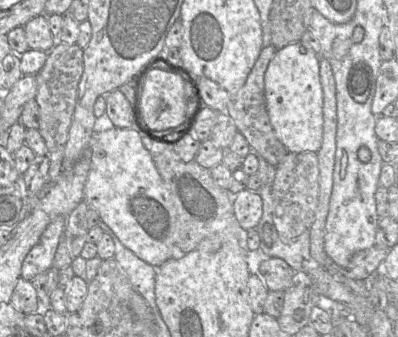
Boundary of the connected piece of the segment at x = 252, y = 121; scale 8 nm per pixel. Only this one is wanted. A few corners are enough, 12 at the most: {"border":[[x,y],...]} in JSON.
{"border":[[263,47],[228,115],[252,152],[276,167],[288,150],[275,135],[264,74],[277,49]]}

